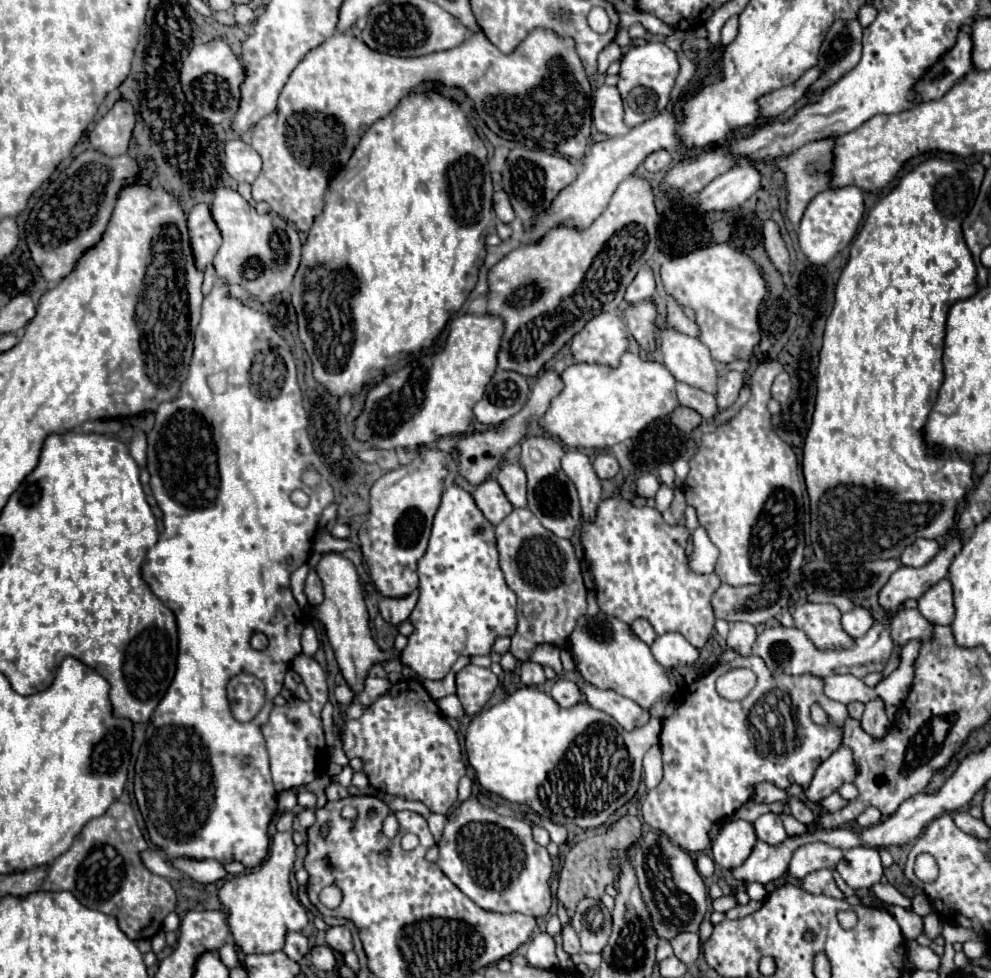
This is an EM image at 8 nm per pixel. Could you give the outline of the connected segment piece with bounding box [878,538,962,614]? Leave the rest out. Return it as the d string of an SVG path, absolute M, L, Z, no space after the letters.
M950 538L946 548L942 548L932 562L928 562L922 568L910 568L902 566L898 568L888 584L880 590L878 602L884 608L884 612L894 614L902 608L906 600L918 600L928 588L932 588L936 582L948 576L948 568L952 564L952 558L960 550L962 542Z

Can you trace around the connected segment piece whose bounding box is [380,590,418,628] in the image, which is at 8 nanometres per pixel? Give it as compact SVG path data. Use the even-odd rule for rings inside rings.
M414 590L406 598L380 598L380 614L386 622L398 628L402 622L408 620L410 612L416 606L416 600L418 600L418 590Z

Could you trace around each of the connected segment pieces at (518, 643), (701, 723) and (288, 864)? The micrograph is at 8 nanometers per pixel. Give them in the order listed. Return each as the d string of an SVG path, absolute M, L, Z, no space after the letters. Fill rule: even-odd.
M528 508L512 510L494 532L500 568L508 588L518 596L518 628L512 636L510 652L516 660L528 662L536 644L566 646L576 620L586 614L586 586L572 542L548 532Z
M760 656L734 658L728 664L718 664L712 672L698 678L690 686L682 686L662 720L660 748L664 762L662 782L648 792L642 804L644 822L654 830L664 832L674 844L686 852L702 852L710 848L710 828L716 822L722 822L726 816L732 816L742 804L750 800L752 788L758 782L770 782L778 788L788 788L792 784L802 786L804 790L812 782L814 770L842 744L842 726L848 720L848 710L844 704L824 696L824 680L820 676L772 676L770 668L760 660ZM732 668L750 668L758 682L754 690L740 702L730 702L718 696L714 684L718 676L726 674ZM822 704L828 714L828 724L818 726L810 718L810 706Z
M276 832L276 836L272 838L272 844L270 844L268 858L258 868L254 868L252 874L232 876L220 888L220 900L222 900L224 908L228 910L228 924L230 924L232 936L234 936L234 946L238 946L242 954L272 954L272 952L278 952L278 950L284 948L284 936L288 932L300 932L308 924L306 910L296 895L293 894L292 888L290 888L290 880L288 880L294 858L296 858L296 846L294 846L292 834L290 832Z

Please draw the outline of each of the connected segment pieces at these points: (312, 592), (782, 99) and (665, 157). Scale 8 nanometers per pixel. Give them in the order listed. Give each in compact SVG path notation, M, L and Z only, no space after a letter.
M314 570L308 572L304 592L306 592L306 598L308 598L308 602L312 606L316 606L316 604L322 602L322 582L320 582L320 578L318 578L318 574Z
M812 66L796 84L776 90L764 98L760 98L760 106L762 106L762 118L778 118L780 114L784 114L790 106L794 106L796 102L800 102L808 92L810 86L822 76L818 66Z
M658 150L658 152L652 152L652 154L646 158L644 168L646 168L648 172L660 172L660 170L668 168L670 162L672 162L670 152L666 152L666 150Z

